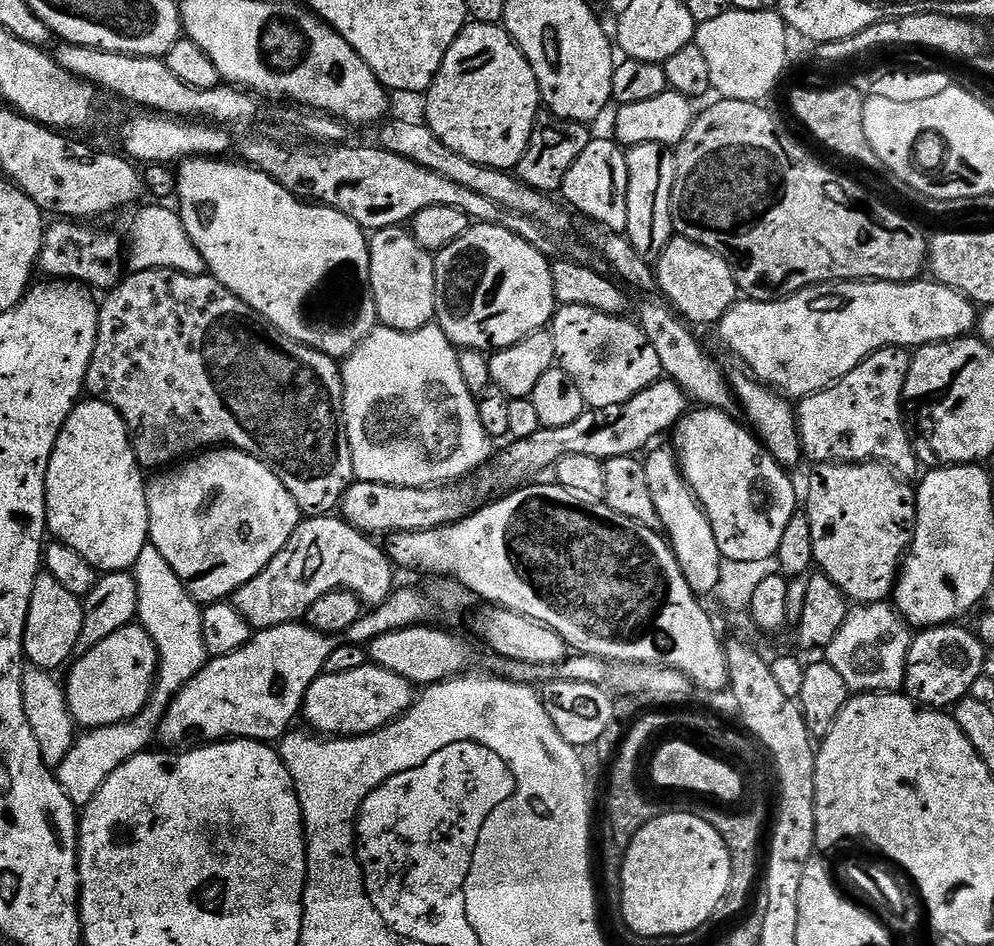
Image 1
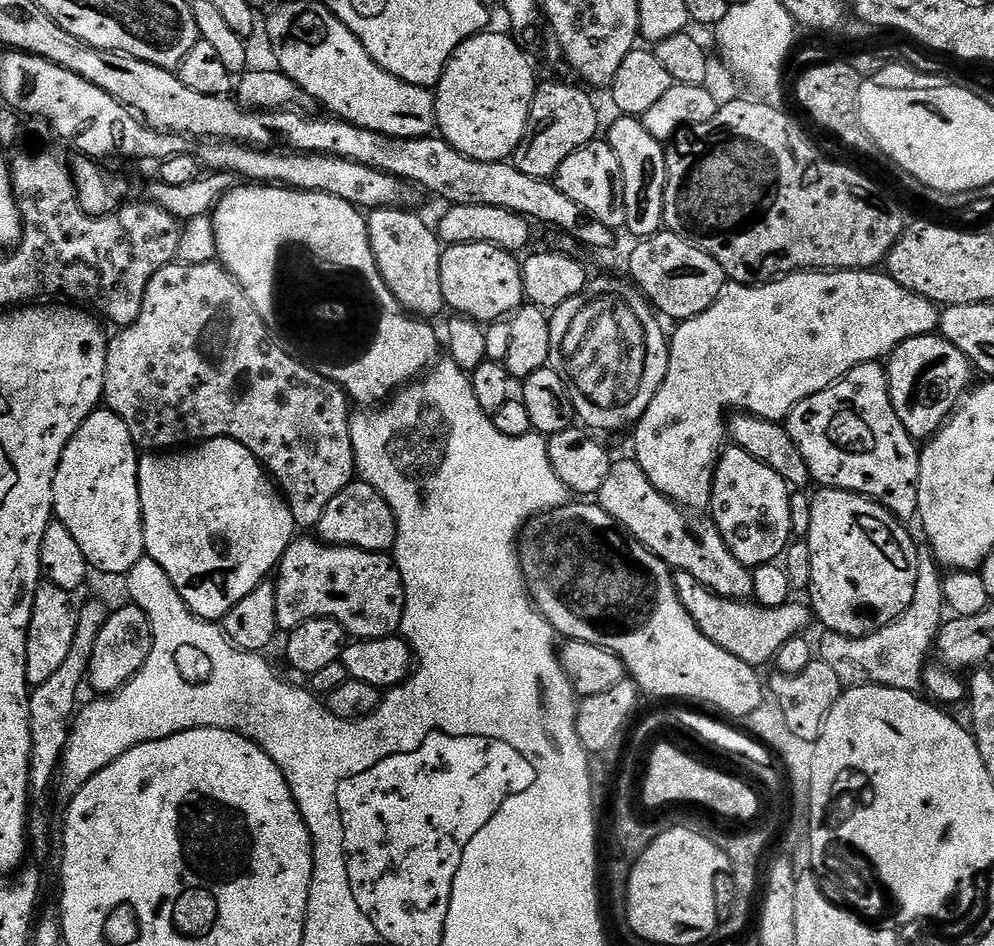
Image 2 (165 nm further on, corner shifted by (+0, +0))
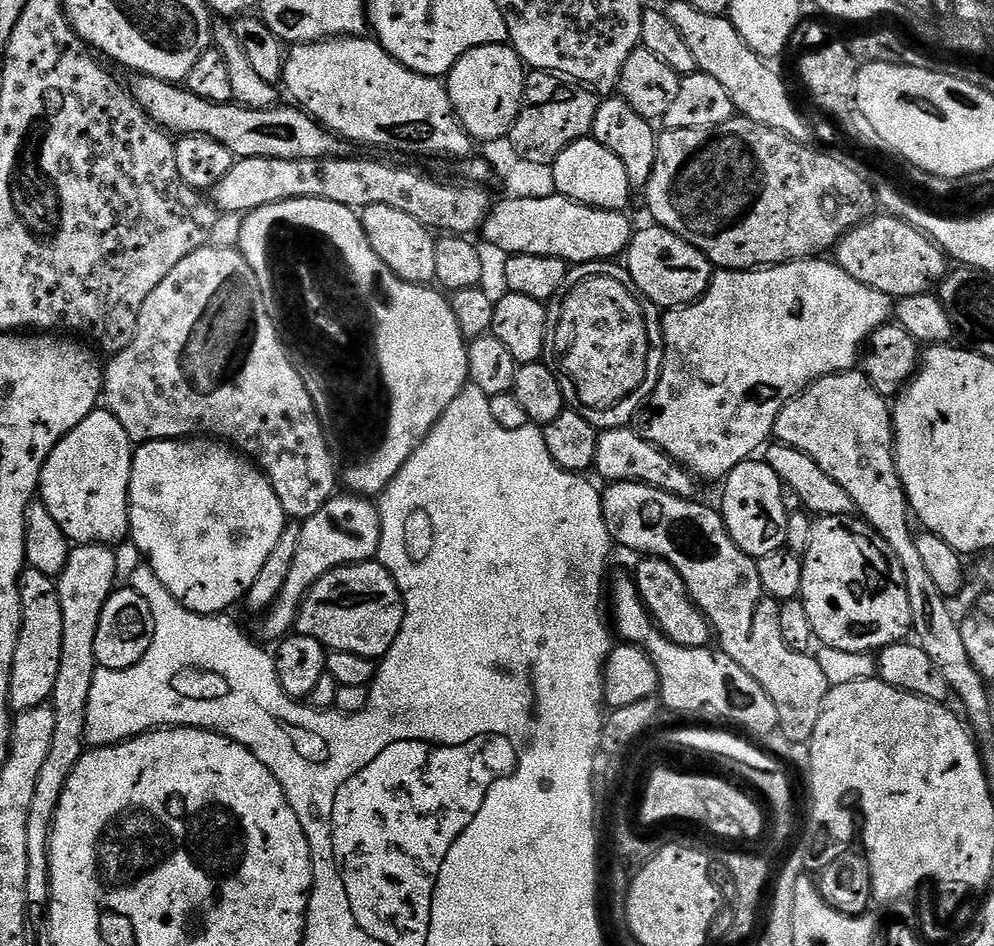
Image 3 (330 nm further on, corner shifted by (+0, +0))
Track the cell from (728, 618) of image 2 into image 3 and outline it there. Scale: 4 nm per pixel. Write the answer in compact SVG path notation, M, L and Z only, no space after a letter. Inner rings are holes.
M649 556L641 559L641 564L634 571L636 589L647 606L649 614L655 620L657 628L669 636L678 646L687 648L707 648L713 643L714 633L708 619L700 612L692 596L686 590L686 582L682 582L682 574L670 566L670 562Z

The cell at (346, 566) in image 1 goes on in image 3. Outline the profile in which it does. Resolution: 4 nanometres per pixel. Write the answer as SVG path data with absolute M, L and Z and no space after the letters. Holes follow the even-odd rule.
M378 562L347 564L345 568L330 570L318 582L300 604L300 613L296 619L295 631L302 636L309 636L322 642L325 648L333 652L358 654L369 658L382 658L394 646L394 638L398 638L398 630L404 621L404 599L400 593L400 585L390 573Z

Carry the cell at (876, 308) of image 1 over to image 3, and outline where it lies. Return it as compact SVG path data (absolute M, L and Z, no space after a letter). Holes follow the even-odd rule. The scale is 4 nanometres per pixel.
M813 258L810 260L794 260L790 264L774 264L766 268L754 268L746 272L720 270L712 277L712 285L700 300L681 308L669 308L663 313L662 327L664 330L664 361L658 382L648 396L648 403L640 409L635 421L635 431L640 433L646 442L658 446L670 458L674 458L693 476L704 480L723 481L724 477L744 460L751 460L756 452L765 447L773 439L774 422L783 408L796 396L801 396L811 388L817 380L831 376L833 372L851 372L857 367L862 356L862 349L867 345L868 338L883 324L889 323L894 316L893 297L882 294L870 286L858 282L846 274L831 259Z

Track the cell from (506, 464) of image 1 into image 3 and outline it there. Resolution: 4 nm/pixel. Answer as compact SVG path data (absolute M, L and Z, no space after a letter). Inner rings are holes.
M355 494L333 495L309 520L300 524L298 551L294 562L290 562L290 574L282 594L274 601L267 612L259 617L261 641L279 642L295 629L300 613L300 604L306 594L330 570L345 568L347 564L362 564L371 561L380 551L380 509L371 499Z

